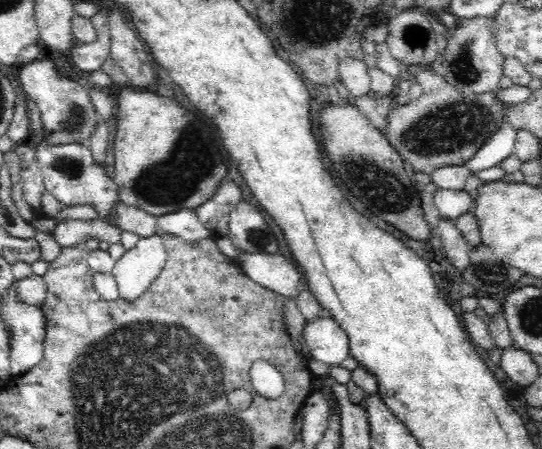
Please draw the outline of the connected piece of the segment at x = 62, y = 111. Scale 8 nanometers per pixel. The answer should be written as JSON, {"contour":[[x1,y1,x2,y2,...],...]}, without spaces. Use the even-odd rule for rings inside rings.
{"contour":[[36,44,24,47,17,57,21,63,19,79,25,93,33,100,39,111,43,122,44,141,47,145,65,145,65,143,88,143,95,131,98,120,110,121,113,115,113,104,111,99,101,91,101,88,91,87,86,89,78,82,60,74,51,61,35,61,39,55]]}

